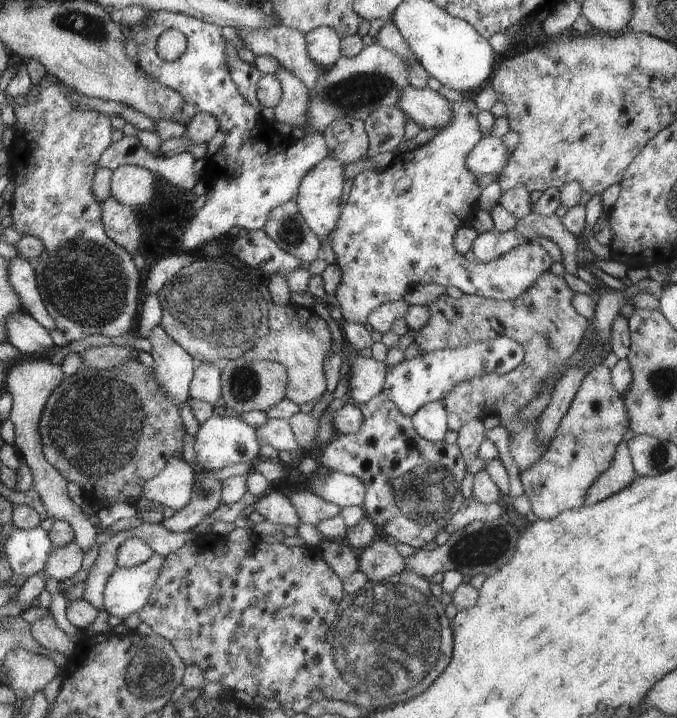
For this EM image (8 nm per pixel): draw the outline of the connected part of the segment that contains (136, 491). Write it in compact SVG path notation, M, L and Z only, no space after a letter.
M129 361L119 368L111 370L94 369L91 367L80 368L75 373L66 374L66 377L54 388L46 402L39 423L39 432L42 440L43 454L46 461L52 464L55 470L67 481L76 483L83 491L86 500L95 501L102 507L115 503L136 504L143 496L144 485L151 479L155 479L163 471L170 460L183 455L185 448L186 430L182 424L182 418L178 414L178 403L167 396L167 392L156 381L155 373L151 368L142 365L139 361Z

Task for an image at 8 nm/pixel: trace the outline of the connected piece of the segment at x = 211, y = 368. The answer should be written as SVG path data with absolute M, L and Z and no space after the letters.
M201 363L189 385L189 396L196 401L203 401L212 406L221 403L223 383L221 370L213 363Z

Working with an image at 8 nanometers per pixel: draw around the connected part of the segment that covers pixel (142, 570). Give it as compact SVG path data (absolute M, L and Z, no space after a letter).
M154 554L147 562L132 567L118 567L114 572L111 572L103 593L103 604L106 612L124 620L131 613L140 611L153 590L153 585L163 568L164 560L164 557Z

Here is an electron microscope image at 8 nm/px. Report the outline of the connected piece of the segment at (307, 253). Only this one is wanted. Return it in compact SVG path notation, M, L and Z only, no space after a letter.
M295 201L273 209L264 230L279 248L300 261L312 263L321 257L321 238L302 219Z

